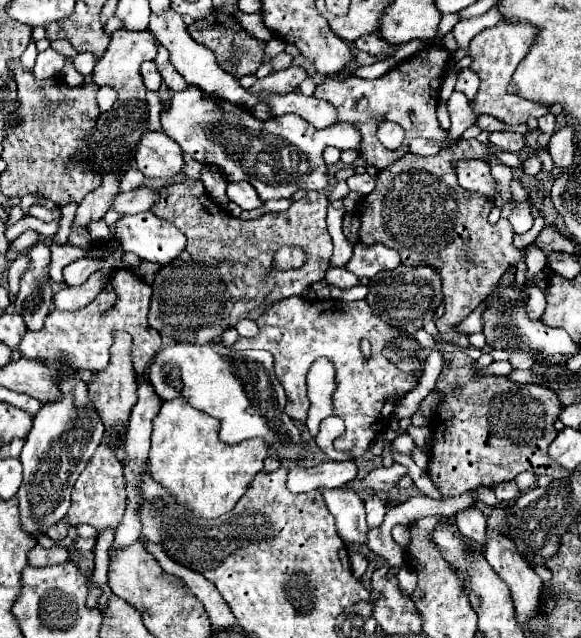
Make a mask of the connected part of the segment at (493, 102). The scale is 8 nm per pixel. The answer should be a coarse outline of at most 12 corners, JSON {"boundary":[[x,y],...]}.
{"boundary":[[500,19],[470,41],[480,93],[472,109],[508,125],[548,107],[506,87],[538,29]]}

